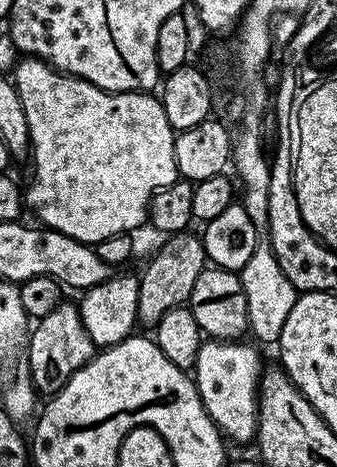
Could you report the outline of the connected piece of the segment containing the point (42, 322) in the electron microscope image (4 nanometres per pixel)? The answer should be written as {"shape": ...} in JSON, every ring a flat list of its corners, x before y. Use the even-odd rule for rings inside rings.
{"shape":[[60,301,57,307,53,307,53,311,49,311,49,315,38,318,25,342,27,371,31,384,40,394,53,395,61,391,61,387,65,387,71,376,89,364,97,352,93,339,89,339,89,333,81,323,78,304,71,302,70,305,69,301]]}

